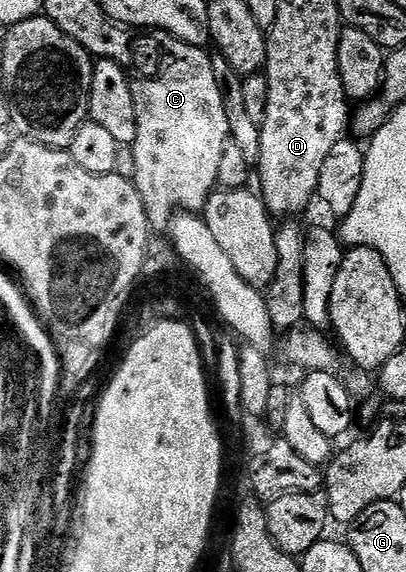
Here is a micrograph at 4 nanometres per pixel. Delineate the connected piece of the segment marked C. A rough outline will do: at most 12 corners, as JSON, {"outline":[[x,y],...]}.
{"outline":[[162,34],[135,81],[151,227],[202,212],[230,125],[212,57]]}

